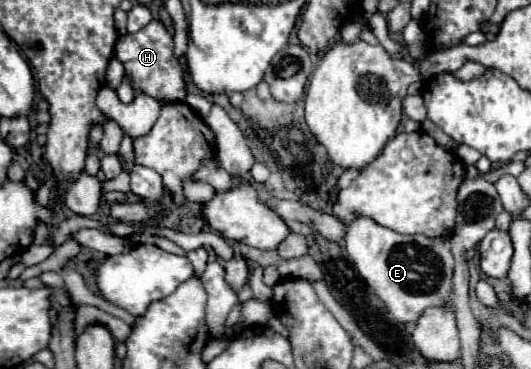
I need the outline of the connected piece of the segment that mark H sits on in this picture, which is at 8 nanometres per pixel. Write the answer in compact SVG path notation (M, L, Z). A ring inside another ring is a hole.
M151 20L139 32L121 38L115 46L115 58L119 58L125 64L125 72L133 78L135 90L141 90L157 100L167 100L167 102L185 100L183 68L173 56L173 38L159 20Z

